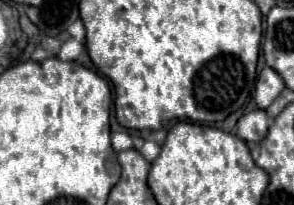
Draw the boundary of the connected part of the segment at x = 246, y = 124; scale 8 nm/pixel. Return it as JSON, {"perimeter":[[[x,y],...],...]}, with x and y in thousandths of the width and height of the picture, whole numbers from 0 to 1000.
{"perimeter":[[[857,537],[810,585],[810,663],[837,693],[884,693],[918,615],[918,576],[898,537]]]}

